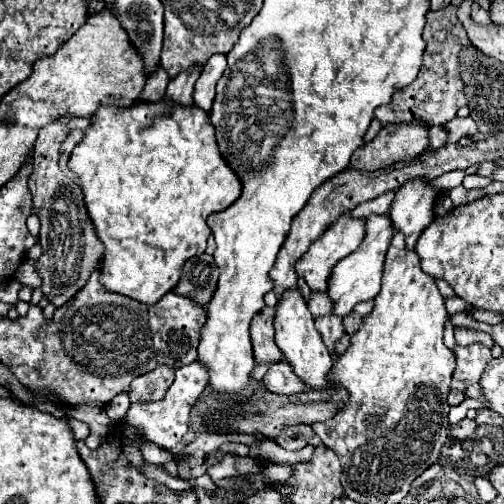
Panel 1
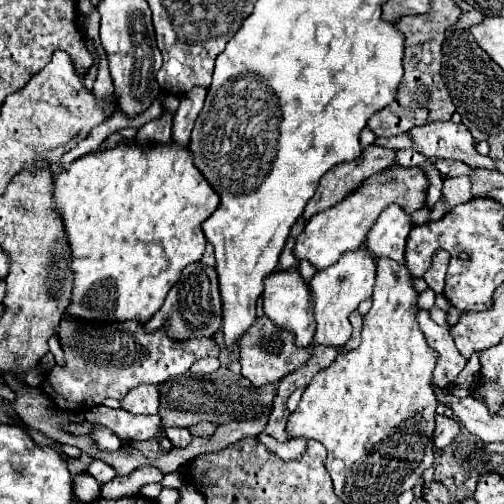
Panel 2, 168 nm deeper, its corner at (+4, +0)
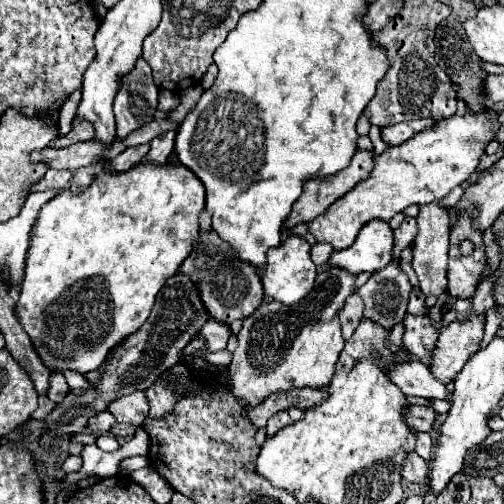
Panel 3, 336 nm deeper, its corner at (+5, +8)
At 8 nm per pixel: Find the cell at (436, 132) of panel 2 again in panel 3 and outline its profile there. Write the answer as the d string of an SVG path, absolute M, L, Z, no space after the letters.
M422 118L422 120L412 120L412 122L402 122L402 124L394 124L394 126L386 126L386 128L382 128L382 140L388 146L400 146L406 140L410 140L412 136L416 136L418 132L422 132L424 128L430 128L432 124L434 124L434 120Z

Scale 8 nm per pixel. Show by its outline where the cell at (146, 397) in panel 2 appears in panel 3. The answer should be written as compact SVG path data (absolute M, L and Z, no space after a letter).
M132 392L130 396L118 398L108 406L108 412L116 418L116 422L126 422L132 426L140 426L148 416L148 404L144 392Z

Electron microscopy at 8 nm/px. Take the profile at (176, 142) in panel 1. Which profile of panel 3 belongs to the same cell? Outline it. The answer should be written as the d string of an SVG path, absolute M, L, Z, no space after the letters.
M138 164L130 172L124 172L124 174L114 174L106 168L106 172L102 172L102 176L94 178L94 184L90 188L86 188L86 192L78 192L78 196L74 196L72 192L62 192L54 200L50 200L48 204L42 206L36 226L34 226L34 232L32 232L32 238L30 238L28 254L26 254L26 276L24 276L20 296L16 302L16 316L18 316L18 322L22 324L22 328L26 330L26 334L30 336L32 346L34 346L36 354L40 356L42 364L50 372L74 370L78 374L86 374L86 372L98 370L102 366L102 362L106 362L106 358L110 356L114 346L118 346L124 338L128 338L130 334L140 330L140 326L146 322L146 318L156 302L156 294L160 292L164 282L178 272L182 260L186 258L186 252L190 250L190 244L194 244L194 236L198 236L198 214L202 210L204 210L204 186L182 164L176 164L176 166L164 164L162 168L142 168L142 164Z

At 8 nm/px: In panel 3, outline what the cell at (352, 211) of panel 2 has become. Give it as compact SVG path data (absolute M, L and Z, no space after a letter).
M488 108L488 112L480 114L464 114L452 116L450 120L438 120L432 128L422 130L406 144L382 152L374 160L374 168L366 180L360 180L322 216L316 216L312 222L308 222L310 232L318 242L328 242L334 246L334 250L342 250L356 240L356 234L366 222L390 222L394 214L404 212L412 204L422 206L444 198L452 188L470 180L488 142L496 138L498 128L500 122L494 108Z

